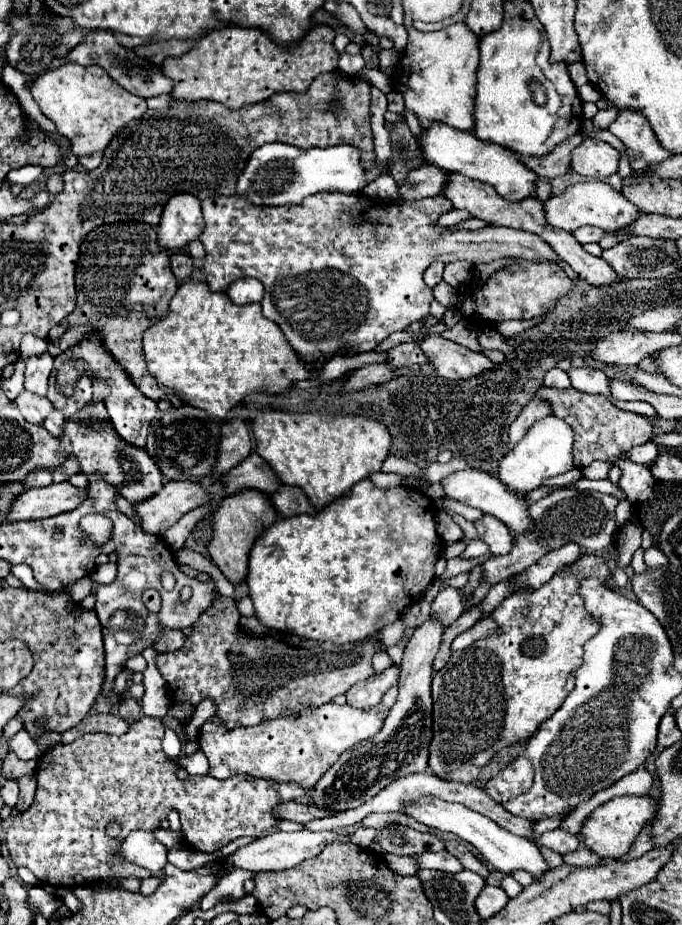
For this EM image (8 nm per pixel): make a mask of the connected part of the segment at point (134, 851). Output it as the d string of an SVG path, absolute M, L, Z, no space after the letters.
M131 831L113 857L155 873L167 865L167 847L159 843L151 831Z

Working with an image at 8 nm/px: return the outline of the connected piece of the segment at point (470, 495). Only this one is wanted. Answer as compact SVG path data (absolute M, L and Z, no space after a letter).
M467 469L467 471L457 471L457 473L451 473L447 475L445 479L441 479L441 485L443 485L443 491L445 491L445 497L449 499L455 499L455 501L461 501L465 505L471 505L471 507L477 507L481 509L483 513L489 513L497 519L501 519L513 533L519 533L519 531L525 531L531 521L529 521L529 515L527 515L527 503L523 499L523 495L517 495L517 493L511 493L497 477L493 475L487 475L483 471L477 471L477 469Z

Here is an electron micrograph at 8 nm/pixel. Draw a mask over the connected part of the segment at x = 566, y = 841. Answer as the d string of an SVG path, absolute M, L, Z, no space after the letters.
M555 829L555 831L549 831L549 833L543 833L539 839L535 839L537 847L549 847L553 851L559 851L561 855L565 853L571 853L579 847L579 839L577 835L565 831L565 829Z

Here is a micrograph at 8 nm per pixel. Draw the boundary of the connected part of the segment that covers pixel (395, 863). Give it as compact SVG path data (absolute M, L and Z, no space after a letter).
M385 855L385 861L389 865L391 871L395 871L397 875L413 875L415 871L419 871L419 867L415 867L411 857L395 857L395 855Z

